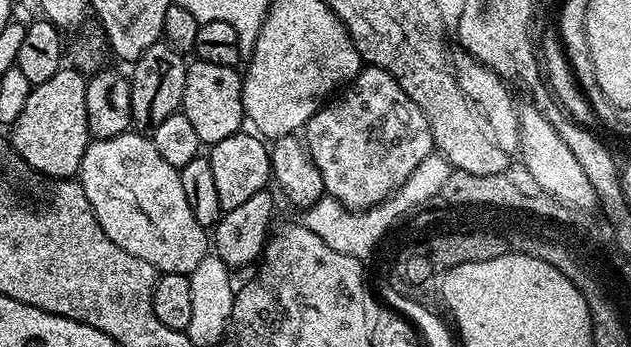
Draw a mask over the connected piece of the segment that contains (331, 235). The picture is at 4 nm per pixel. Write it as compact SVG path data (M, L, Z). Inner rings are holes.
M434 152L429 154L427 160L423 160L423 164L415 168L409 179L381 205L373 206L370 210L348 210L345 206L340 206L335 199L326 196L304 211L303 224L311 232L315 232L315 236L319 236L319 240L323 240L327 248L335 248L335 252L343 252L352 258L368 259L368 254L376 248L377 241L385 232L390 231L397 216L416 211L424 202L440 195L450 172L451 167L446 158Z

